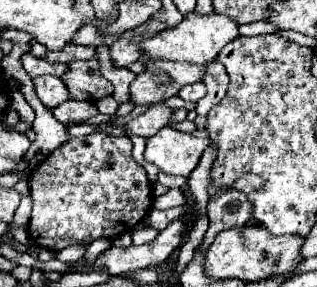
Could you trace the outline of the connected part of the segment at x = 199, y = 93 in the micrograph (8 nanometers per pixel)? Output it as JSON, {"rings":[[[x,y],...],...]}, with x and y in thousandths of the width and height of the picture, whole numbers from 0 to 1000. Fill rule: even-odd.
{"rings":[[[628,282],[628,289],[609,289],[609,296],[584,296],[571,317],[565,317],[565,338],[577,352],[628,352],[634,338],[647,331],[647,296]]]}

